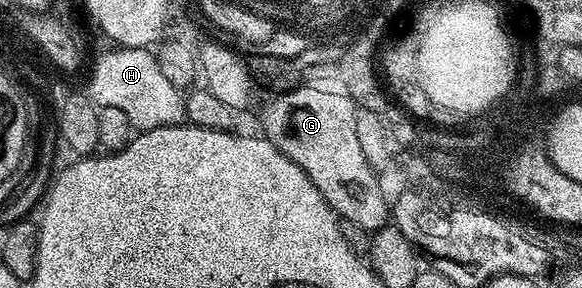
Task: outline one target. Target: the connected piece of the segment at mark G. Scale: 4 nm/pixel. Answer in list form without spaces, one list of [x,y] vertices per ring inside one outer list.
[[[298,90],[287,91],[278,94],[275,99],[261,111],[261,127],[264,138],[274,143],[283,154],[307,177],[311,177],[311,185],[323,193],[327,205],[342,220],[354,222],[355,225],[362,226],[370,233],[378,231],[379,228],[386,226],[387,220],[391,215],[391,203],[385,200],[385,191],[381,188],[378,172],[373,170],[373,166],[363,157],[363,148],[359,145],[359,137],[355,133],[355,121],[359,110],[356,103],[347,98],[314,97],[301,94]]]

